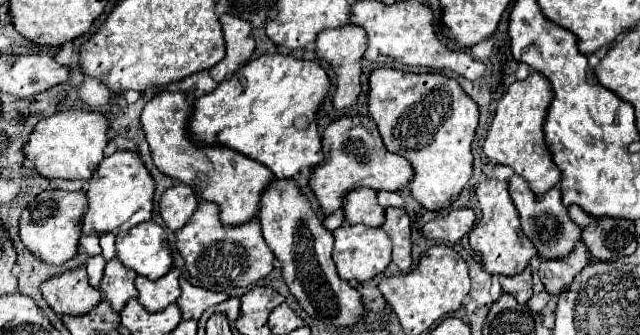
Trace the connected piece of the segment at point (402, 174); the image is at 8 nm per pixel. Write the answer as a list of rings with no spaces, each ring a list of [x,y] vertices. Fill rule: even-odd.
[[[339,117],[323,131],[323,165],[313,169],[313,177],[309,179],[309,187],[319,199],[321,209],[331,215],[335,213],[343,201],[347,191],[355,187],[371,187],[375,191],[399,191],[405,183],[413,179],[413,167],[401,155],[389,153],[381,141],[379,129],[371,117]]]

